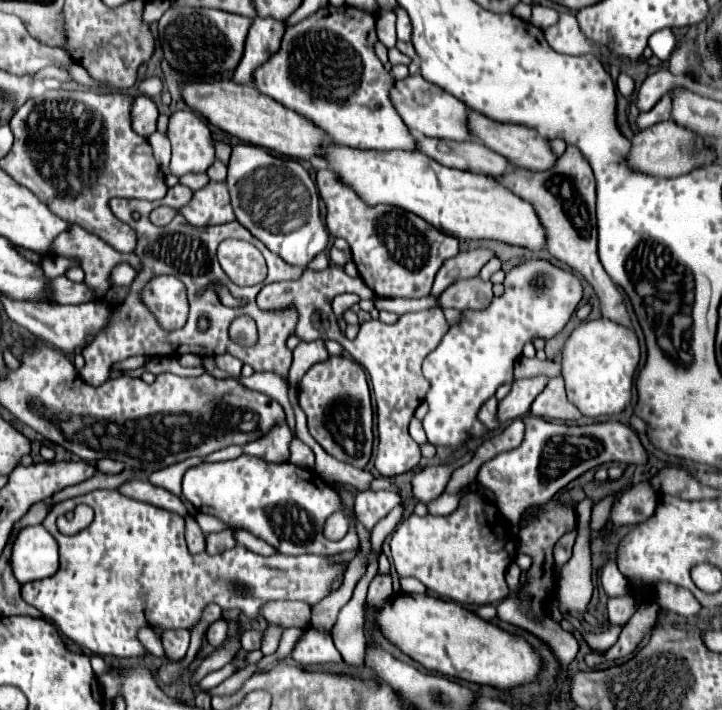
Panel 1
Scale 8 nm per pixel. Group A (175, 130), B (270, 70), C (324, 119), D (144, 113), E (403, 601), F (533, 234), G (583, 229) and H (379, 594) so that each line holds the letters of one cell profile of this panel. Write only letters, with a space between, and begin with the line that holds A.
A
B C
D
E
F
G
H

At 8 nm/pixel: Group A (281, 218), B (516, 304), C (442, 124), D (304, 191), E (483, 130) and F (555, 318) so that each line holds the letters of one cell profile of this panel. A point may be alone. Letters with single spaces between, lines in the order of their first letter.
A D
B F
C
E

